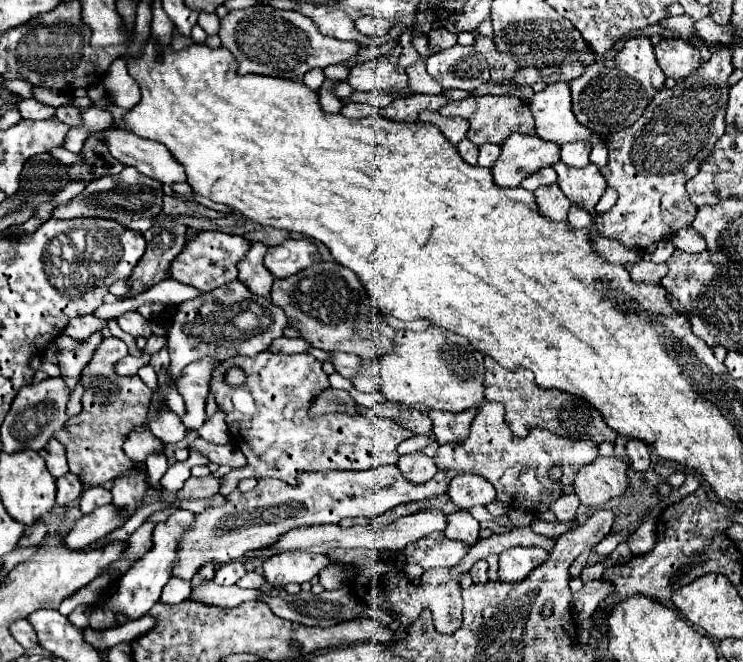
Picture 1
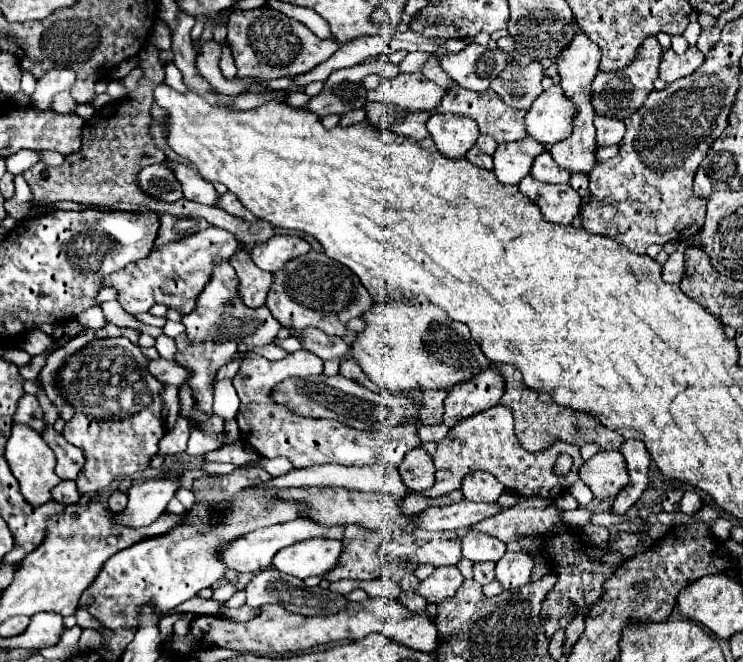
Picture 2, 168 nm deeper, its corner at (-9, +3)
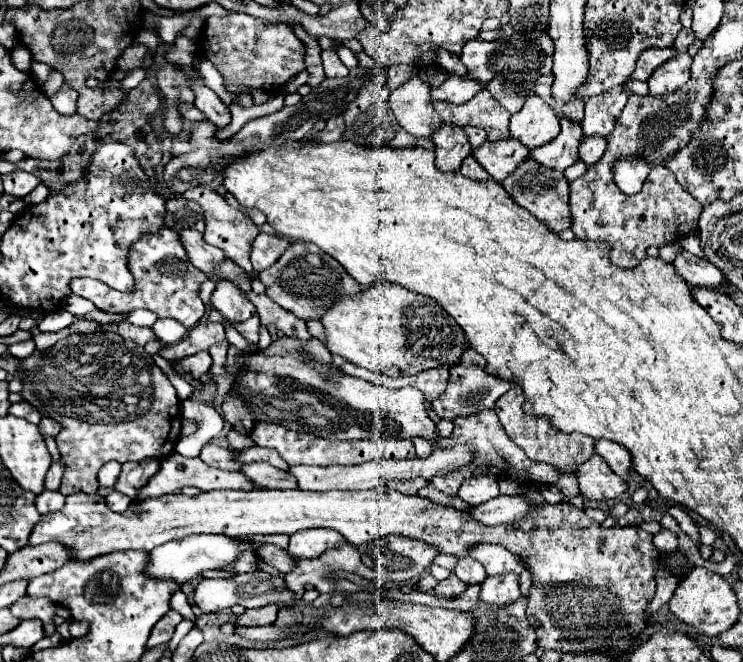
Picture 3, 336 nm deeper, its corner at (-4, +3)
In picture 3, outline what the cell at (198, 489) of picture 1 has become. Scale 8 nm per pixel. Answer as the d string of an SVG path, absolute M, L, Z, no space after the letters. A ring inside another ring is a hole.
M256 462L256 464L244 464L242 472L250 478L256 480L264 488L276 488L276 490L288 490L288 488L298 488L296 478L290 476L288 472L284 474L282 470L268 466L266 462Z

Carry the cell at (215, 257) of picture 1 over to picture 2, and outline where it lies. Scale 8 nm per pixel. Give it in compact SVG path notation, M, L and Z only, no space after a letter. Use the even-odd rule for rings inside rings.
M211 226L209 230L201 230L181 242L159 248L151 252L145 260L129 264L127 268L103 277L103 286L113 286L119 290L117 300L129 314L147 312L155 302L163 302L169 308L181 310L181 314L189 314L195 308L199 292L211 280L211 266L229 262L237 250L239 242L231 232Z

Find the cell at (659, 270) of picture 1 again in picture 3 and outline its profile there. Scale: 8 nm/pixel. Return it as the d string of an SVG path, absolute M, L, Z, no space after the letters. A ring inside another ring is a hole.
M682 250L674 260L676 272L690 284L690 286L718 286L724 284L724 274L704 258L698 258L686 250Z

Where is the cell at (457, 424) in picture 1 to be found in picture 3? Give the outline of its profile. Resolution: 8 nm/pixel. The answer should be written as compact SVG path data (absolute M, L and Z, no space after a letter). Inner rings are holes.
M468 348L464 352L464 356L458 360L456 366L450 368L450 380L448 380L448 388L442 396L438 396L432 402L432 410L442 418L442 420L454 420L458 416L472 416L472 414L480 414L482 410L492 410L496 400L506 394L514 384L506 382L494 374L488 374L484 370L484 360L482 356L474 350Z

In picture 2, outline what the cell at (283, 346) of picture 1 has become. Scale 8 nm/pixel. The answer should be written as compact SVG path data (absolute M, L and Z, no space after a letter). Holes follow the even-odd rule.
M273 342L269 346L265 346L265 348L255 348L253 352L259 354L259 356L263 356L263 358L267 358L267 360L283 360L289 354L289 352L285 352L285 348L277 346Z

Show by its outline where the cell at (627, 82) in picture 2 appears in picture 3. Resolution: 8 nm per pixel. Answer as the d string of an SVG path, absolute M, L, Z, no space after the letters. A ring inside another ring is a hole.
M672 46L670 48L650 48L648 52L642 52L640 60L636 64L636 70L630 76L630 80L648 80L658 66L662 66L668 60L672 60L676 54L678 52Z

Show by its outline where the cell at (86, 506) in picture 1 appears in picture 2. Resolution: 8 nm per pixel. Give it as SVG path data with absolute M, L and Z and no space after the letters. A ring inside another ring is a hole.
M117 490L117 492L113 492L113 494L109 496L107 504L109 504L109 508L111 508L113 512L121 512L121 510L125 510L125 504L127 504L127 494Z

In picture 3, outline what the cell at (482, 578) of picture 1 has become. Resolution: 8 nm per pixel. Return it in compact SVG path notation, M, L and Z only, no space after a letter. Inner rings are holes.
M466 556L464 560L458 560L458 564L454 568L454 574L466 584L482 584L482 580L486 578L484 568L470 556Z

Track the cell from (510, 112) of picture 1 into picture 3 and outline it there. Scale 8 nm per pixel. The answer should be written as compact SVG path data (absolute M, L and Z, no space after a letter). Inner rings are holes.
M480 90L466 104L454 105L449 102L434 102L438 116L444 124L458 126L480 126L486 130L488 140L504 140L508 138L508 118L510 114L487 91Z

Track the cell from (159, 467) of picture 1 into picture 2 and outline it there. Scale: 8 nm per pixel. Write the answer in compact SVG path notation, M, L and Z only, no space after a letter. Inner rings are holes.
M181 418L177 420L175 428L169 430L161 440L159 440L159 454L161 456L175 456L175 454L181 454L185 452L187 448L187 440L189 440L189 420L187 418Z

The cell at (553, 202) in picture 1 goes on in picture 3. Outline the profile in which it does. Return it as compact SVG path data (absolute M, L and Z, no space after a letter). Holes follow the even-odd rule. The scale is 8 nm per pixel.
M526 158L508 178L504 178L500 184L504 186L504 190L510 194L510 198L526 208L530 214L534 214L538 220L542 220L552 232L562 232L568 230L572 226L572 214L570 214L570 206L568 206L568 180L564 176L556 178L556 180L548 180L548 176L544 174L562 174L556 170L550 170L530 158Z

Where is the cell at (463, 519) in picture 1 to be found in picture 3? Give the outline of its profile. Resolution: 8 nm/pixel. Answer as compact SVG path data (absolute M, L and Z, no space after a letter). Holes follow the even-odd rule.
M480 544L480 548L472 548L472 552L468 554L486 568L488 576L504 576L504 574L520 576L524 568L518 556L512 556L510 552L506 552L506 548L500 548L496 544Z

